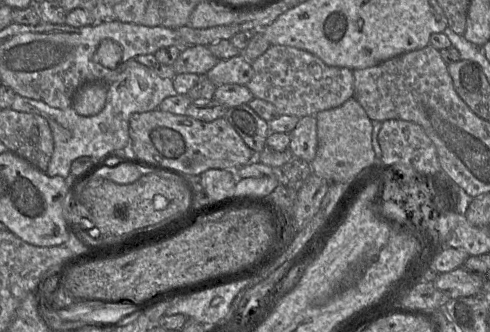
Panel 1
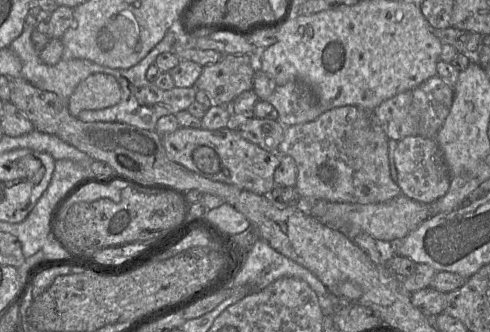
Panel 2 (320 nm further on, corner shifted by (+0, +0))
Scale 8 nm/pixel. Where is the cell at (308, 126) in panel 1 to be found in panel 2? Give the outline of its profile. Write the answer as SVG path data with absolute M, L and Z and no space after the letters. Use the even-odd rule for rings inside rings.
M340 106L323 112L313 121L285 127L278 152L295 160L296 188L304 199L372 204L402 194L390 173L389 137L373 110Z

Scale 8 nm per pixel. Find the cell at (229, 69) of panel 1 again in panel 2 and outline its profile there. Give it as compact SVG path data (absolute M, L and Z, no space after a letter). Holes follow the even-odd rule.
M223 55L218 62L202 67L193 87L206 92L214 105L231 105L242 92L253 89L252 55Z

